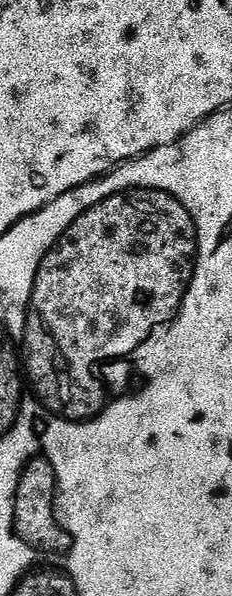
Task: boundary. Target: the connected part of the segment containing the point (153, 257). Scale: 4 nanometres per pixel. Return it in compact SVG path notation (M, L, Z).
M133 188L126 193L110 196L105 202L81 214L81 218L77 218L77 222L69 226L67 233L41 262L33 286L31 307L27 309L27 333L24 334L23 340L21 336L21 348L25 353L25 376L37 398L37 406L41 406L41 410L45 410L45 414L48 417L52 416L61 426L73 426L74 429L78 429L99 425L99 420L106 418L107 412L114 410L118 399L125 394L125 389L111 377L111 372L115 372L115 368L121 366L131 368L131 364L135 364L135 356L139 356L139 352L143 352L147 344L155 344L165 336L163 332L167 320L175 320L175 314L179 314L179 310L183 310L185 306L185 294L193 286L193 274L197 272L198 257L197 226L189 210L185 210L185 206L181 206L181 202L177 202L177 198L173 198L167 192L154 192L151 188Z

